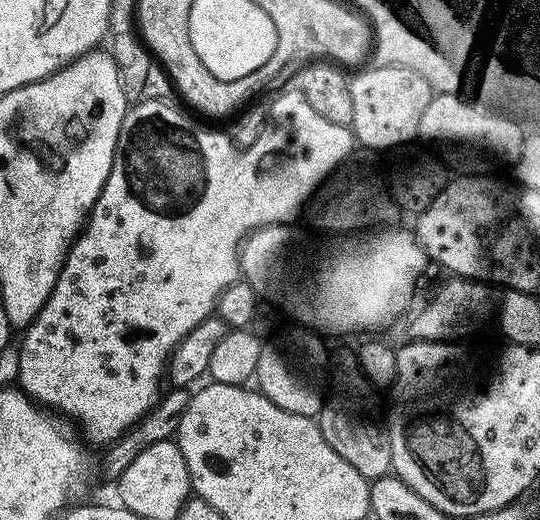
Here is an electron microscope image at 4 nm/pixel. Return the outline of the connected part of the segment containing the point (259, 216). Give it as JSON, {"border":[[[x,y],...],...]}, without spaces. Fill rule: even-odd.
{"border":[[[287,86],[278,97],[270,104],[270,121],[263,123],[258,129],[258,133],[255,136],[255,140],[250,145],[246,146],[244,150],[239,147],[231,139],[225,131],[213,132],[210,128],[205,128],[202,124],[197,124],[193,120],[193,115],[185,116],[178,108],[173,108],[170,104],[165,104],[162,100],[150,100],[151,98],[143,98],[137,102],[131,103],[127,107],[124,118],[120,122],[120,134],[116,138],[116,146],[114,147],[114,157],[112,158],[112,170],[108,174],[108,178],[104,182],[102,187],[102,193],[98,196],[98,201],[94,203],[94,207],[90,209],[90,214],[86,218],[85,225],[81,232],[78,233],[73,244],[70,245],[69,252],[66,253],[66,261],[62,264],[60,274],[56,278],[56,286],[52,290],[52,294],[38,314],[33,322],[21,333],[22,342],[17,345],[19,352],[19,374],[16,381],[17,387],[21,388],[35,404],[42,405],[47,410],[53,410],[55,413],[61,414],[67,421],[75,420],[76,423],[82,427],[81,435],[85,437],[91,445],[102,444],[102,446],[109,446],[114,441],[119,440],[120,437],[126,433],[132,425],[137,422],[139,418],[145,412],[150,412],[154,409],[155,404],[158,403],[160,397],[163,395],[164,387],[162,388],[162,380],[164,384],[164,373],[168,368],[168,361],[170,355],[174,353],[174,347],[183,340],[188,334],[188,330],[196,330],[196,326],[200,326],[200,322],[204,322],[215,311],[216,303],[218,301],[218,295],[222,293],[229,286],[233,284],[235,280],[240,276],[240,245],[247,235],[254,231],[256,228],[262,228],[265,224],[285,224],[293,221],[293,216],[297,214],[302,208],[302,203],[309,198],[310,194],[317,188],[318,183],[345,158],[350,152],[350,147],[355,147],[356,141],[353,132],[345,124],[337,124],[332,122],[328,118],[324,118],[324,114],[316,114],[316,110],[312,110],[312,106],[308,106],[308,102],[304,102],[304,94],[300,94],[300,90],[293,86]]]}

